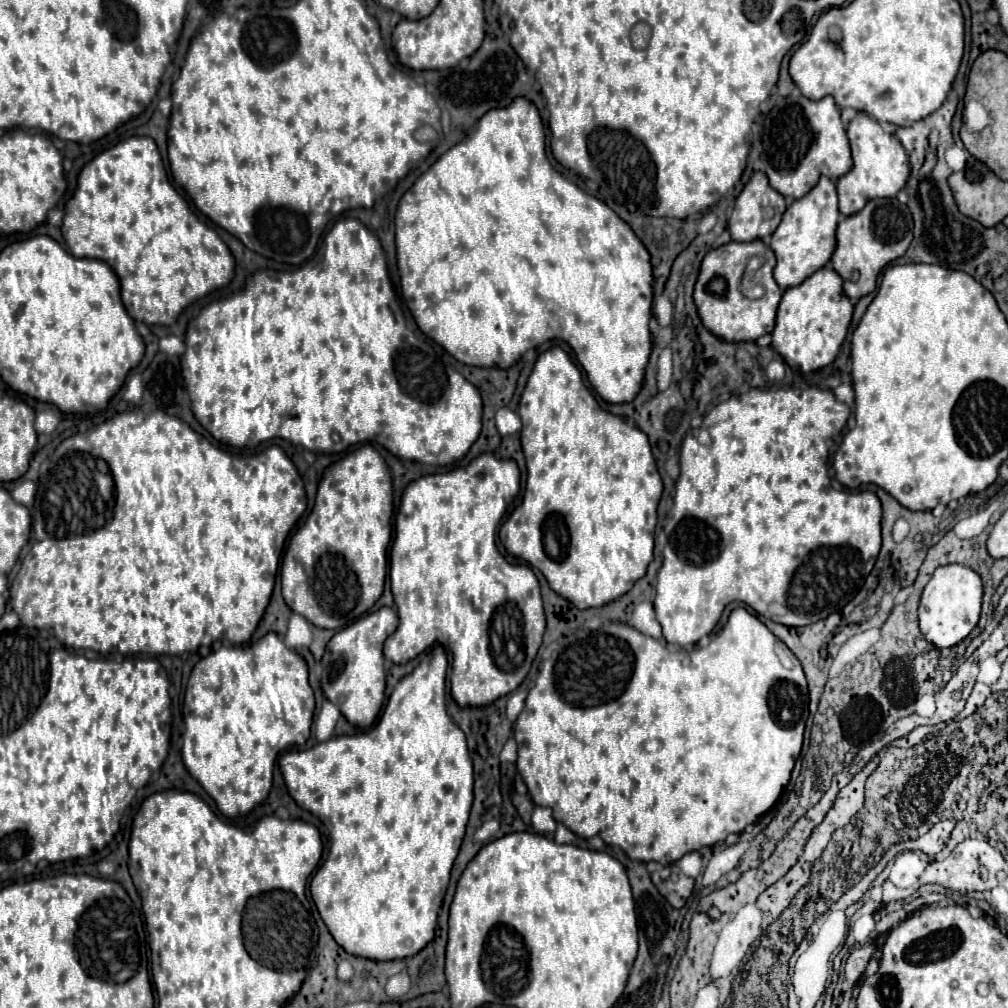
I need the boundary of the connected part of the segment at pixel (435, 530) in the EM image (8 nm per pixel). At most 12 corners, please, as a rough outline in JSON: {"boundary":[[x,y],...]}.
{"boundary":[[518,465],[412,481],[390,585],[402,665],[450,647],[460,707],[518,689],[546,629],[496,529]]}

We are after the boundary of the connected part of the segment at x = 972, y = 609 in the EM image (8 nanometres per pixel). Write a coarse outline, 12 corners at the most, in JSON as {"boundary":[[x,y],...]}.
{"boundary":[[956,563],[936,569],[918,609],[940,649],[978,625],[982,577]]}

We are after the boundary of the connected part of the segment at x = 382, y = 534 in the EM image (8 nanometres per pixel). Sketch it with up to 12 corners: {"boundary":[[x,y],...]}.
{"boundary":[[328,467],[282,559],[294,613],[334,631],[384,591],[392,479]]}

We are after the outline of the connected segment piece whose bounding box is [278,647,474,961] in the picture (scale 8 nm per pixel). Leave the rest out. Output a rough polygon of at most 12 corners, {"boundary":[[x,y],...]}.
{"boundary":[[436,647],[382,717],[278,761],[326,825],[334,941],[434,939],[474,799]]}

